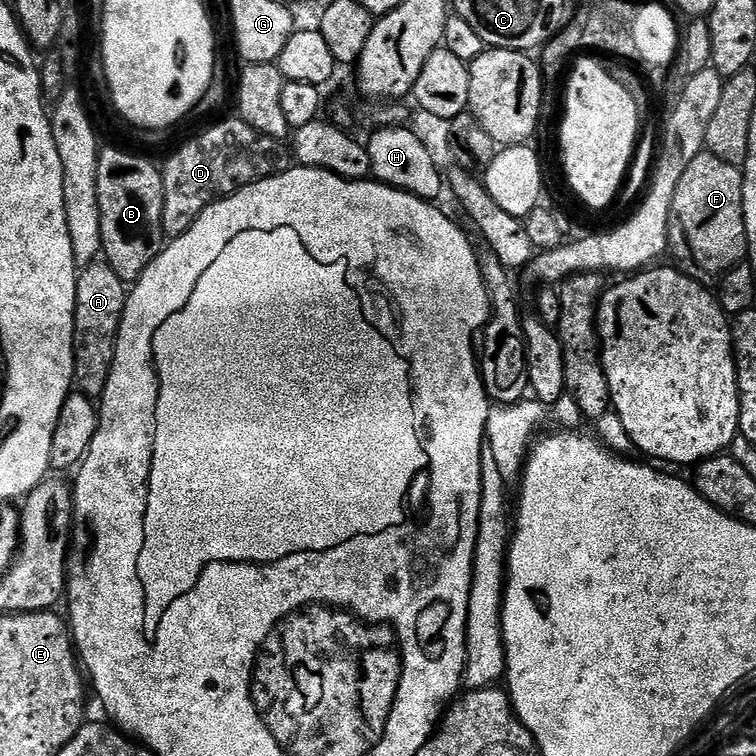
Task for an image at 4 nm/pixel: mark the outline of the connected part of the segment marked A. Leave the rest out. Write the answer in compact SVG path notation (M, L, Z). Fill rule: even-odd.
M97 260L83 267L78 273L75 286L74 354L75 385L79 391L93 398L101 397L113 366L116 335L124 317L128 301L125 282L104 260Z

